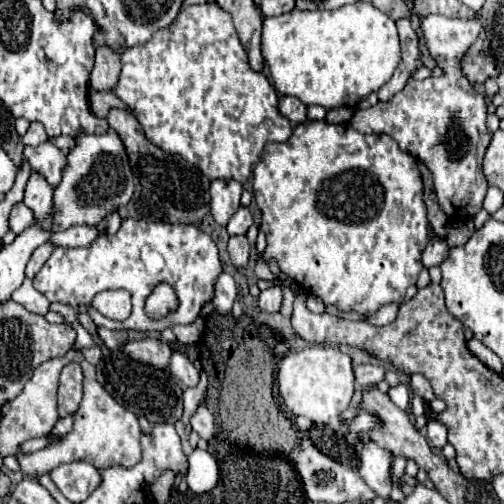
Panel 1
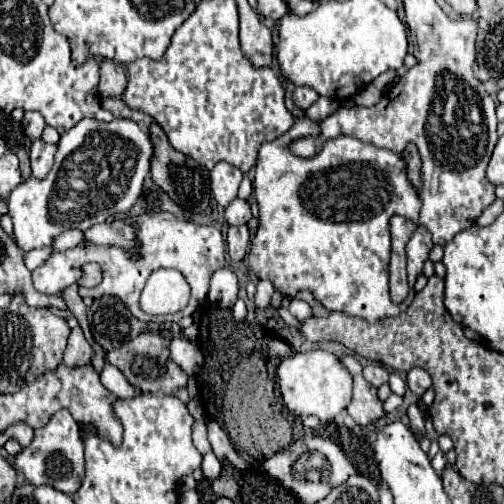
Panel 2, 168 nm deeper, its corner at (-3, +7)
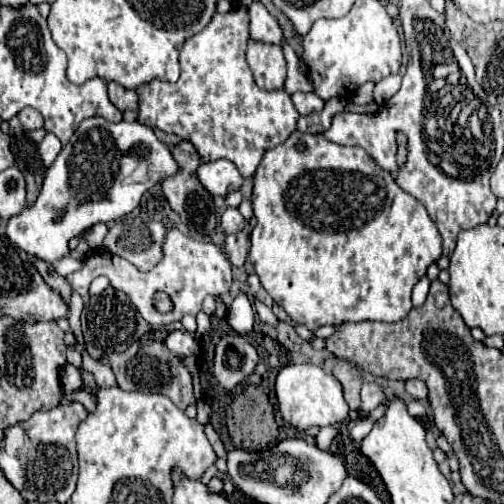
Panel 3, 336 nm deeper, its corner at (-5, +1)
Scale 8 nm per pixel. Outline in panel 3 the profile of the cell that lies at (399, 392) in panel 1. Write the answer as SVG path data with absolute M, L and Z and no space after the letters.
M361 419L361 421L357 421L357 423L349 429L351 439L353 439L353 441L363 441L365 435L373 429L373 423L375 423L375 421L371 421L371 419Z

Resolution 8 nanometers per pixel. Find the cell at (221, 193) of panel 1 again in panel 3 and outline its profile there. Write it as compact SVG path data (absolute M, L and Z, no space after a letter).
M227 159L199 165L197 177L211 195L219 197L225 197L229 191L237 191L243 183L243 177L239 175L237 167Z

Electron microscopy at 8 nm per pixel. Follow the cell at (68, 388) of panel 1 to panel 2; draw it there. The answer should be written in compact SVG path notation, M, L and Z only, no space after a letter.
M59 409L51 415L45 427L33 429L33 441L13 457L13 469L23 475L29 485L49 485L57 491L73 495L83 481L83 441L79 437L79 425L67 409Z

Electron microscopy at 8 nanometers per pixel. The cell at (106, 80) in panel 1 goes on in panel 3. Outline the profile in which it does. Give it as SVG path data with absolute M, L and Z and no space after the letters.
M115 81L107 83L109 99L119 111L137 111L137 93L133 89L125 89Z

